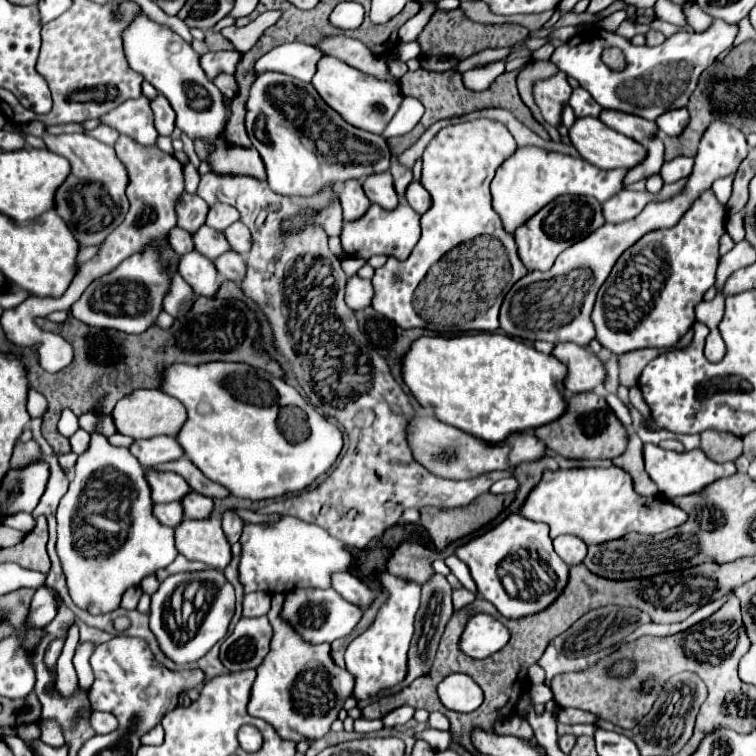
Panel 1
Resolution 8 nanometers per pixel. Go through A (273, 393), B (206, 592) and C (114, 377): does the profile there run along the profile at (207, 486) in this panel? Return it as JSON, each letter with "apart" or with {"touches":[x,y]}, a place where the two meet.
{"A":{"touches":[206,476]},"B":"apart","C":"apart"}

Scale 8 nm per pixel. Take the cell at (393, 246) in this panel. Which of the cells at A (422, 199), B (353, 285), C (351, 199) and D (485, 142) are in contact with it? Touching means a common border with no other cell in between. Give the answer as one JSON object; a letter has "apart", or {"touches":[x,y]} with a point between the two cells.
{"A":{"touches":[412,208]},"B":"apart","C":{"touches":[359,217]},"D":{"touches":[414,246]}}

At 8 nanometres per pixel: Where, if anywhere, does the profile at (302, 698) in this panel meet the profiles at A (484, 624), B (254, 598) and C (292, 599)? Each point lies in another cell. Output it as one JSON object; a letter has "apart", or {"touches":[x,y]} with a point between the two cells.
{"A":"apart","B":{"touches":[269,604]},"C":{"touches":[296,629]}}

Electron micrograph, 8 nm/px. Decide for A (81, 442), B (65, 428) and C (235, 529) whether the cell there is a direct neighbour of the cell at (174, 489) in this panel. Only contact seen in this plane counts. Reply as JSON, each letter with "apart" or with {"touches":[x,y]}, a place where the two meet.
{"A":"apart","B":"apart","C":"apart"}

